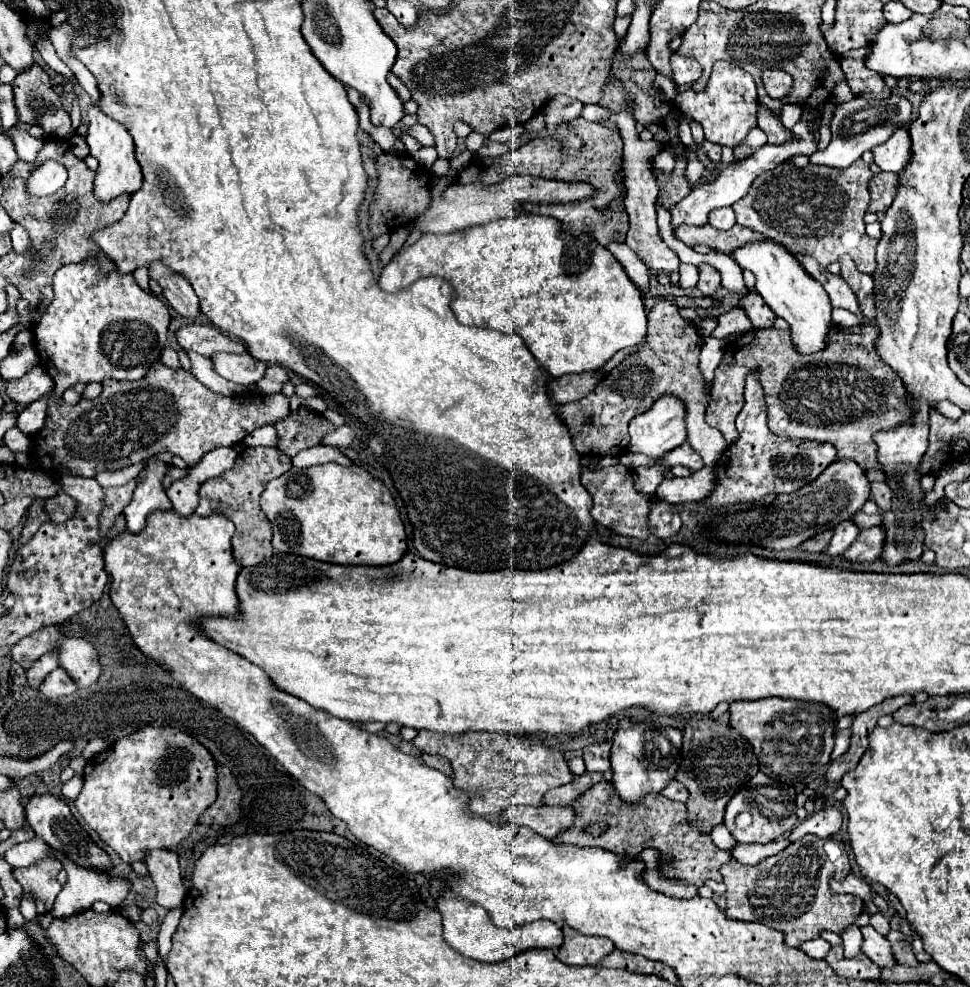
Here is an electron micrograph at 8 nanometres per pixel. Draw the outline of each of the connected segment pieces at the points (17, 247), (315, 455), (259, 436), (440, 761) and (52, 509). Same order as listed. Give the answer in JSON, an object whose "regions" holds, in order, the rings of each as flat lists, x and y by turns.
{"regions":[[[13,222,11,240,13,240,13,250,15,250,15,252,25,252,25,250,31,246,27,232,25,232,25,230,21,228,21,224,17,224,17,222]],[[313,446,313,448,305,448,303,452,299,452,293,458,293,466,297,468,309,468,315,464,327,464,327,462,337,462,341,466,351,466,351,460,333,446]],[[265,426,261,430,251,432,243,442,247,446,275,446,277,444,277,432,273,426]],[[423,754,423,756,421,756,421,760,423,760,429,768,435,768,435,770,443,772,445,776,453,778,453,770,451,770,451,766,449,766,449,760,447,760,447,758,443,758,443,756,433,756,433,754]],[[59,492,57,496,45,500,45,512,51,522,67,522,75,512,75,500,65,492]]]}

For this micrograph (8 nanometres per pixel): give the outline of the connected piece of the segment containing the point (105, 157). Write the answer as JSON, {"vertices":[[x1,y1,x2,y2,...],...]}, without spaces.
{"vertices":[[91,106,89,110,89,130,87,130,87,144,91,148,91,154,99,160,97,176,95,176,95,186,93,192,97,200,101,202,111,202,113,198,121,194,133,194,141,188,143,184,143,174,139,170,139,164,135,160,135,144,129,132,125,130,123,124,111,120,105,116,97,106]]}

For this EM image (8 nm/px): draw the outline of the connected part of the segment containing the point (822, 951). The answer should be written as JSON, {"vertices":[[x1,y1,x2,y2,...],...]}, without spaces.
{"vertices":[[815,938,804,942,799,949,804,951,809,957,813,959,824,959,831,948,831,944,823,938]]}

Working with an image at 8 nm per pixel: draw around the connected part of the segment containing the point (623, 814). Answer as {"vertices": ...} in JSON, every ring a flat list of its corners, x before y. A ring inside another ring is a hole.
{"vertices":[[605,780,581,794,573,804,569,804,575,810,573,828,567,828,561,836,555,836,553,844,571,844,577,848,599,846,613,854,625,856,625,862,635,860,645,848,653,848,661,854,661,860,665,860,659,864,659,872,669,880,681,880,695,886,703,886,705,880,723,880,719,868,731,860,729,850,719,850,709,834,699,832,687,822,687,808,683,802,673,802,657,792,653,792,653,796,645,796,645,800,639,800,637,804,625,804,621,798,613,798,611,802,611,796,617,796,617,792,613,792,613,784],[597,820,607,820,609,830,601,836,583,832,585,824]]}

